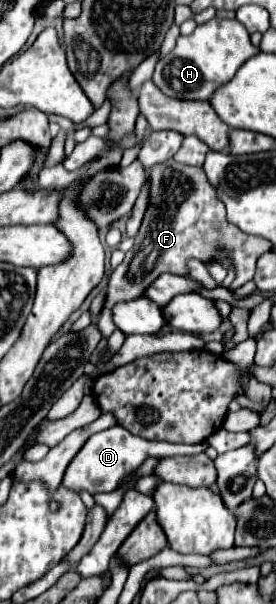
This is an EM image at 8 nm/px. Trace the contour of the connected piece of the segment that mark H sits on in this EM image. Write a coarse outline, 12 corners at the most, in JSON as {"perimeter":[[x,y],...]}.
{"perimeter":[[238,20],[196,26],[158,60],[172,98],[210,100],[260,46]]}

